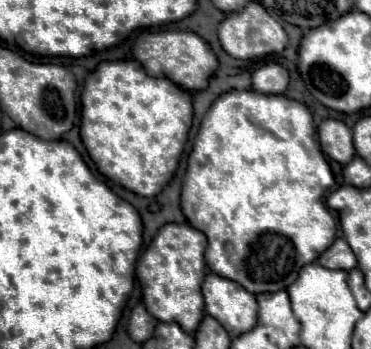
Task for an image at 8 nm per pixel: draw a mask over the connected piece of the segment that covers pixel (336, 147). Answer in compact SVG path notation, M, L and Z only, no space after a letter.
M324 120L318 128L318 140L322 152L340 164L348 164L354 158L354 144L350 128L340 120Z

